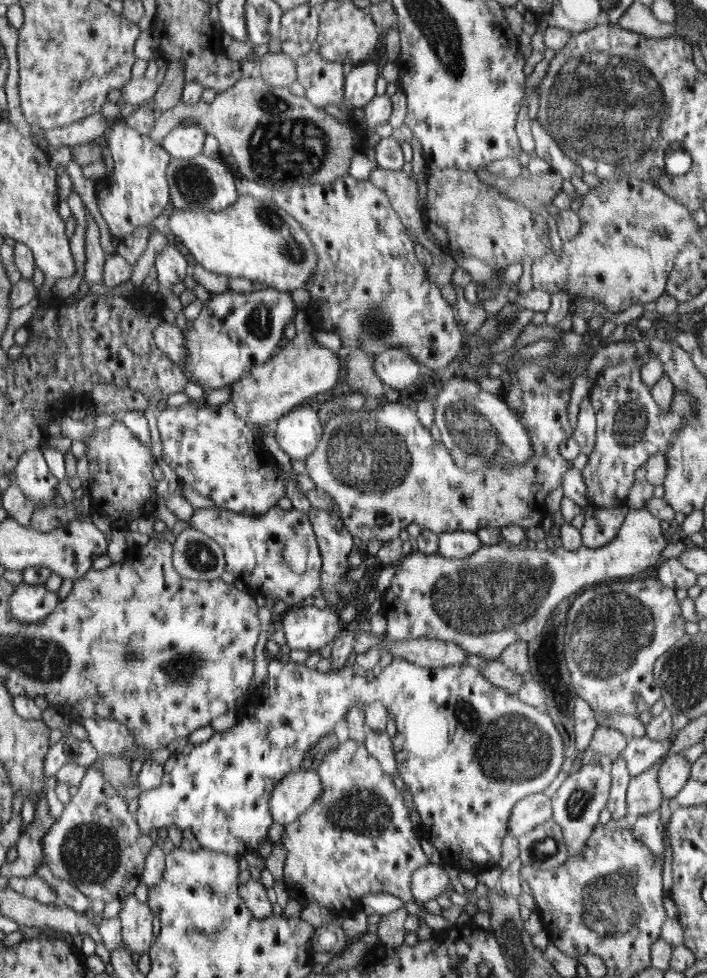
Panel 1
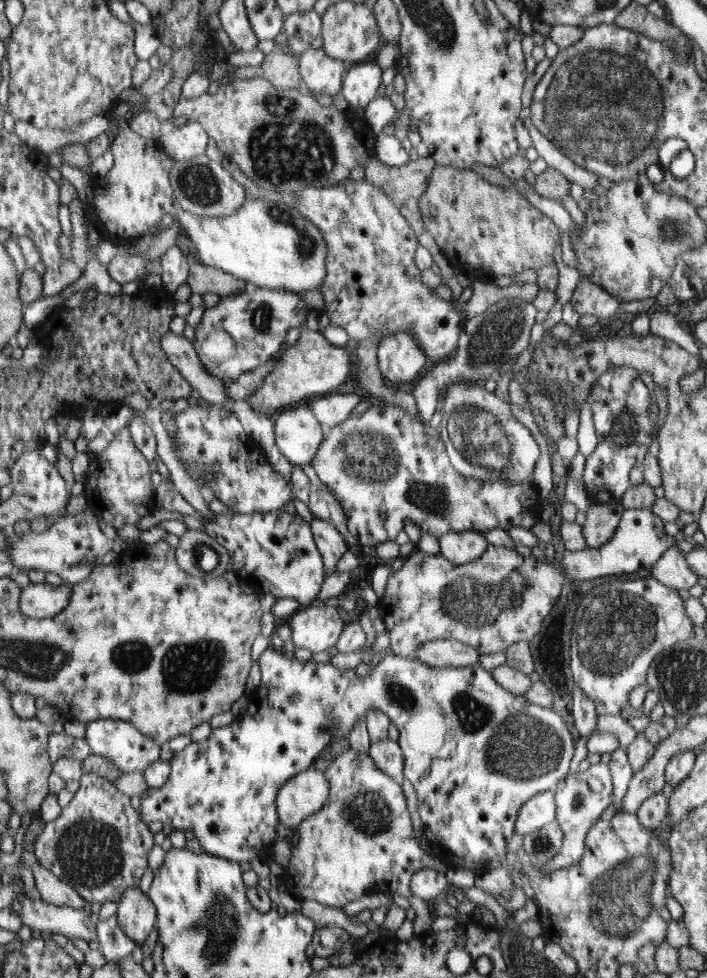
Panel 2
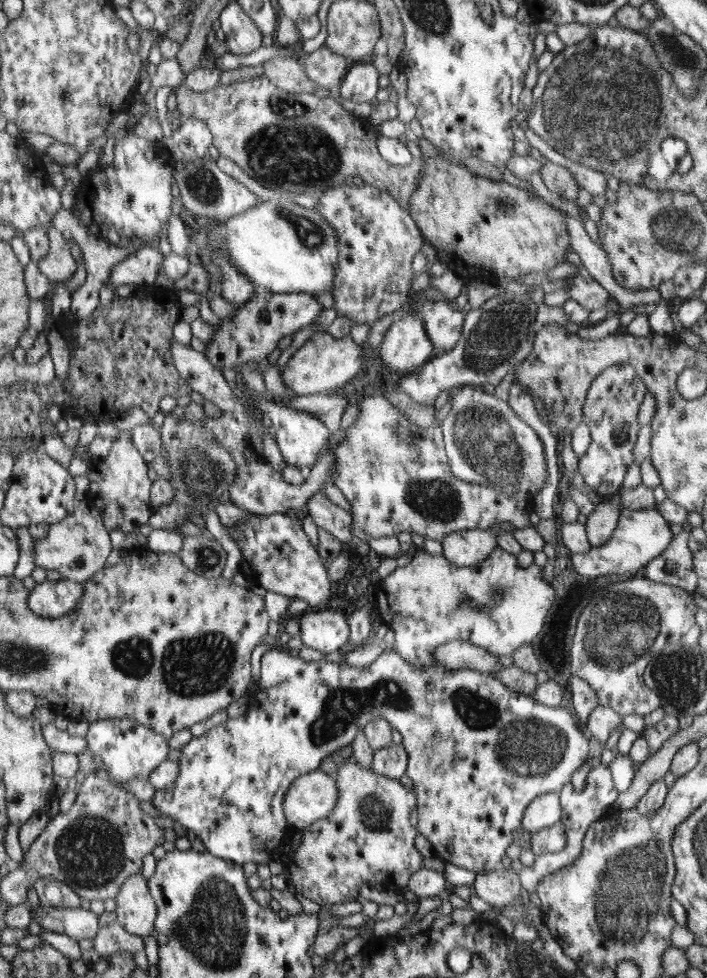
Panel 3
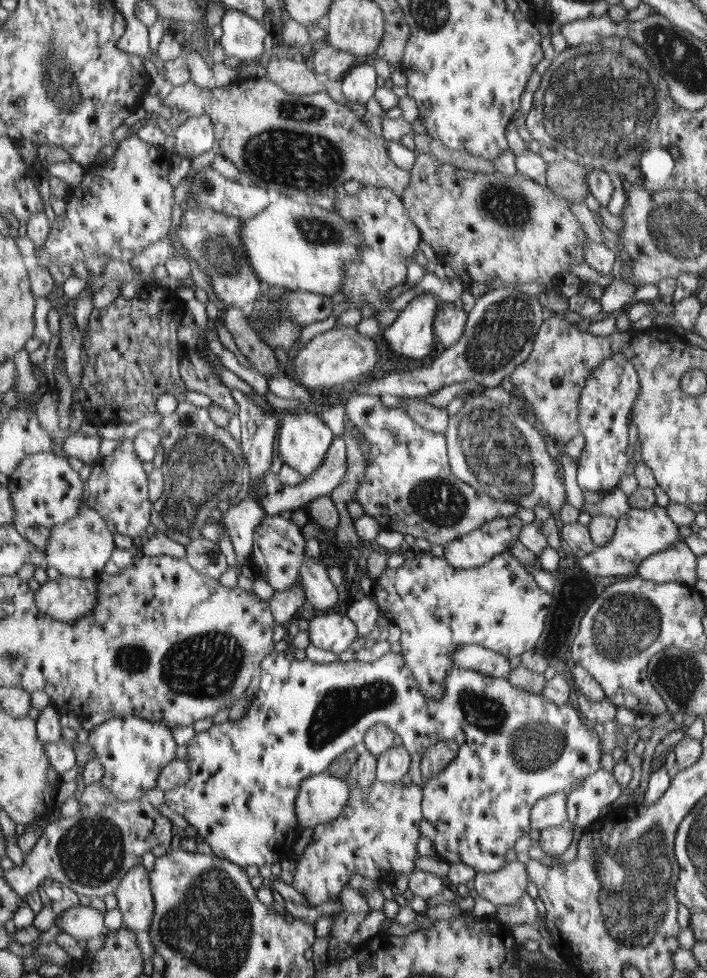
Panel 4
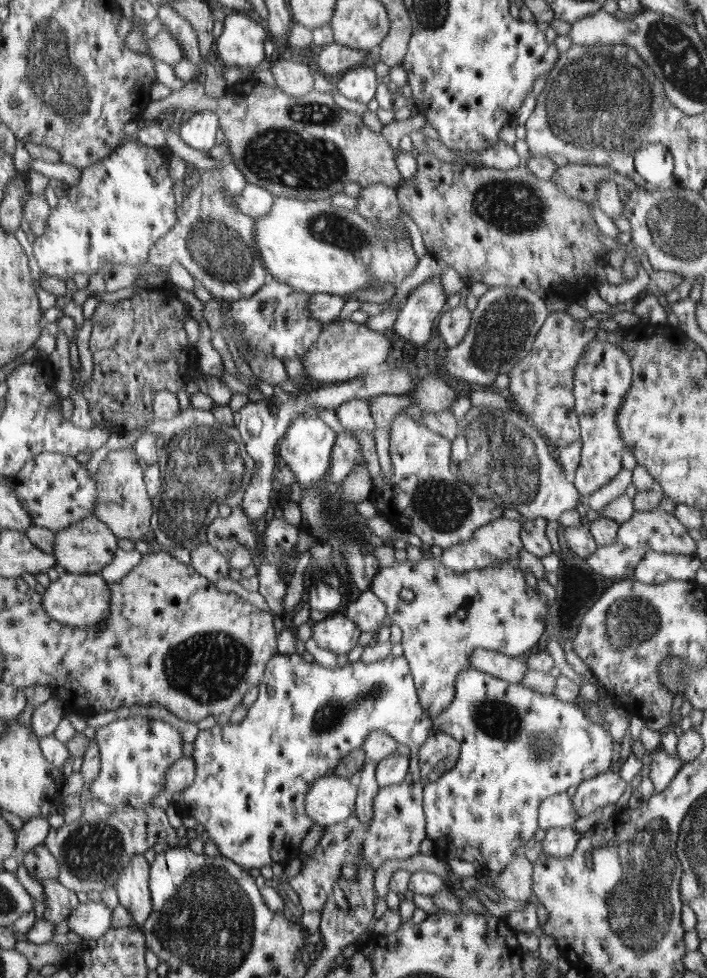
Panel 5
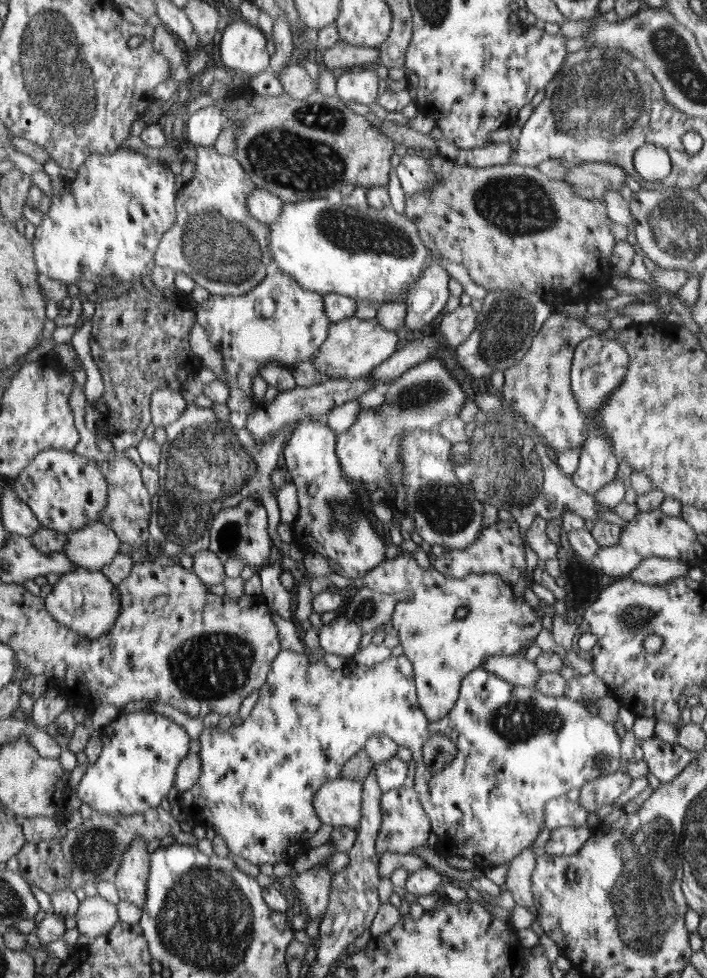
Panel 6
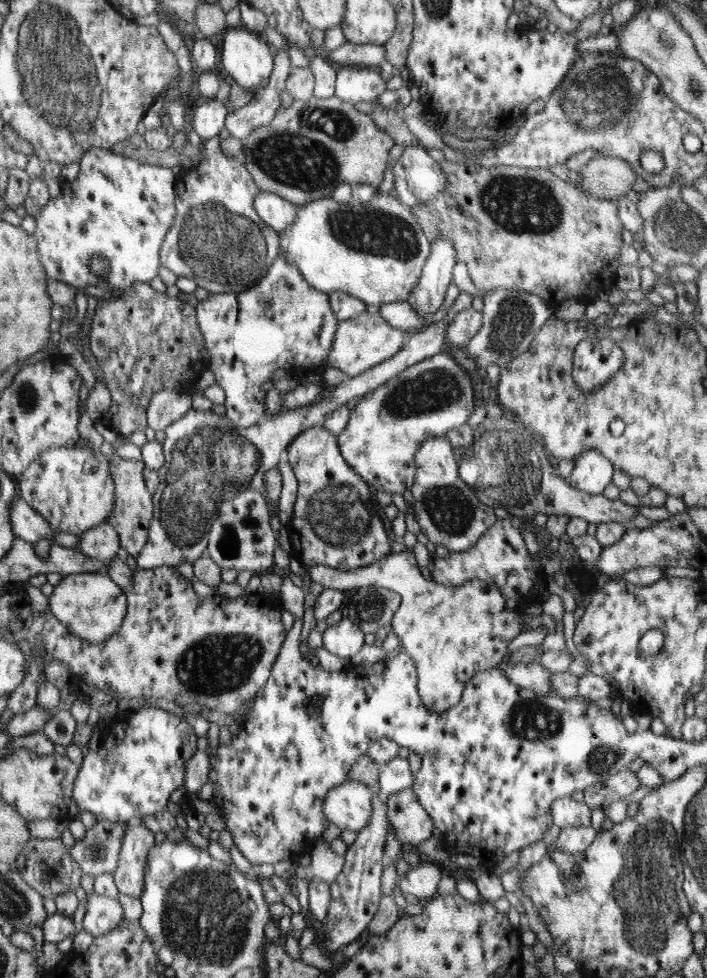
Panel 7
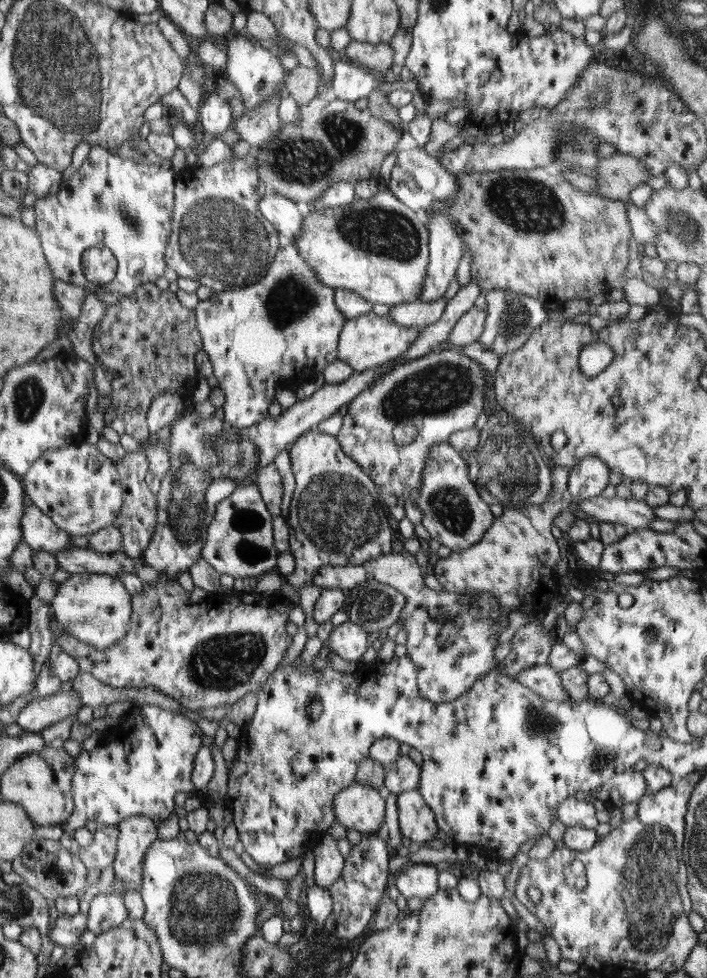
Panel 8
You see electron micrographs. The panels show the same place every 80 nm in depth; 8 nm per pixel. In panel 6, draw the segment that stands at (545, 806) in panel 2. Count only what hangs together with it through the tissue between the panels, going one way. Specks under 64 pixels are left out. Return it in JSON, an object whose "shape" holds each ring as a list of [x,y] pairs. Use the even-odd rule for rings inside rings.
{"shape":[[[566,796],[551,799],[545,806],[545,826],[550,830],[587,824],[589,812]]]}

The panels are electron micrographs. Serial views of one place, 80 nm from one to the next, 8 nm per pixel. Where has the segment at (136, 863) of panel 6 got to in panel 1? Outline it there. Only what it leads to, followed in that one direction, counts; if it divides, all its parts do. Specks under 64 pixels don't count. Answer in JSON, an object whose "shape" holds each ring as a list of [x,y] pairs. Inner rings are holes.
{"shape":[[[129,895],[122,901],[118,916],[121,920],[122,944],[131,952],[144,952],[155,942],[152,919],[153,910],[142,903],[135,895]]]}

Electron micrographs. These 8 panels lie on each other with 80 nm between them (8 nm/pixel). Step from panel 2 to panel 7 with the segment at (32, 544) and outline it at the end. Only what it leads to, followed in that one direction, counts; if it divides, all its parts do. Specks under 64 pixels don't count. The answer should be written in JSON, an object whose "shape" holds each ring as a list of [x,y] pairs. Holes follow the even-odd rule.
{"shape":[[[108,521],[88,529],[78,537],[80,544],[74,549],[97,561],[109,561],[120,550],[120,535]]]}

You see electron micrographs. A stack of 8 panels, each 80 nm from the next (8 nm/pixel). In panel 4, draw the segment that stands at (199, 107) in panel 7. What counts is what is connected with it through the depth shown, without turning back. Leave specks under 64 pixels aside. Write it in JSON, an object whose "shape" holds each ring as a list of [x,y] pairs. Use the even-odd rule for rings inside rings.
{"shape":[[[188,117],[183,125],[175,125],[174,136],[175,154],[192,160],[214,146],[214,122],[207,117]]]}

